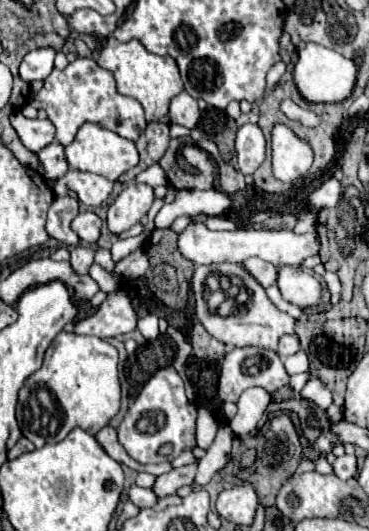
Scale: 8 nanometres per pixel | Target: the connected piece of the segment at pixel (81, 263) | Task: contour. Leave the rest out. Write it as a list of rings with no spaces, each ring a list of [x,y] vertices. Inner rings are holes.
[[[77,245],[77,247],[71,249],[71,265],[81,275],[85,275],[89,271],[89,267],[93,265],[93,257],[95,257],[95,249],[93,247]]]

